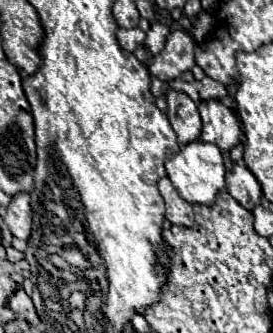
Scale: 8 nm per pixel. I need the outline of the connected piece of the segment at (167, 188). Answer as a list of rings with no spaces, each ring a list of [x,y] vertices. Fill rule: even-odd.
[[[163,177],[163,179],[159,179],[157,187],[159,187],[161,197],[165,199],[165,207],[167,207],[165,217],[167,217],[173,225],[193,227],[193,225],[195,225],[195,221],[193,221],[193,207],[179,197],[179,193],[177,193],[175,187],[171,185],[171,181],[169,181],[167,177]]]

